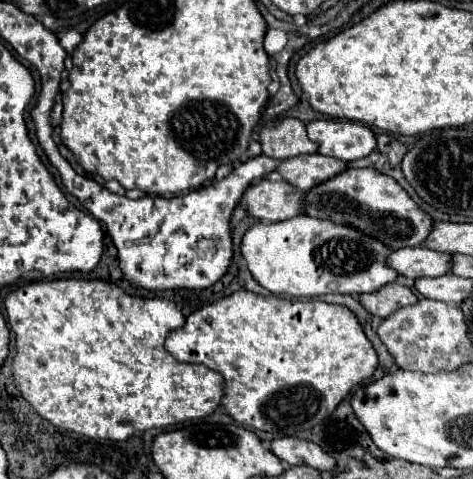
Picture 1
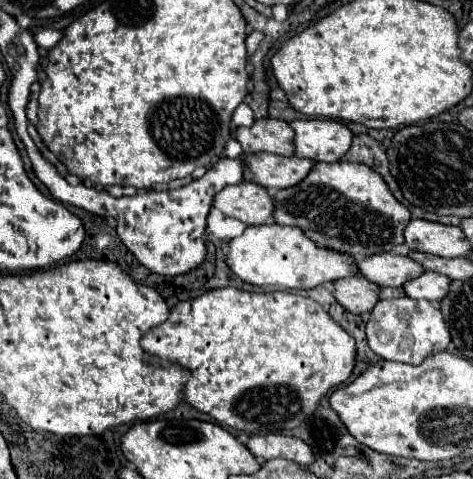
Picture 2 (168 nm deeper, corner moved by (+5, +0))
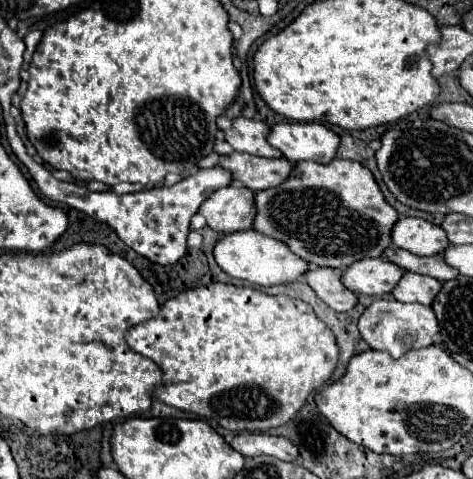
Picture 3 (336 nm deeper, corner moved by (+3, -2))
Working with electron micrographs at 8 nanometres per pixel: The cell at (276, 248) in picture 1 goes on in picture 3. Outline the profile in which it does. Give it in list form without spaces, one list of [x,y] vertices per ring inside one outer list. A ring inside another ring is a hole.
[[[247,229],[247,231],[235,231],[225,235],[217,241],[213,249],[217,265],[235,279],[245,279],[259,287],[271,287],[271,285],[285,285],[293,283],[299,277],[303,277],[309,271],[309,263],[295,255],[283,241],[273,239],[269,235],[263,235],[259,231]]]

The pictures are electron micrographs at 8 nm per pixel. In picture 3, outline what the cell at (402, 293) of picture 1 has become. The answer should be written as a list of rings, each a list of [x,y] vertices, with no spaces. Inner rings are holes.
[[[309,269],[305,281],[335,311],[351,311],[359,303],[359,295],[343,285],[339,269]]]

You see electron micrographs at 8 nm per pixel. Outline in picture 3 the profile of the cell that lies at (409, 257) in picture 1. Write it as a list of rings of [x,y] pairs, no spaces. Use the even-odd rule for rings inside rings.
[[[365,257],[349,265],[349,269],[343,273],[343,283],[355,293],[383,295],[393,291],[405,273],[407,271],[403,267],[389,263],[385,257]]]

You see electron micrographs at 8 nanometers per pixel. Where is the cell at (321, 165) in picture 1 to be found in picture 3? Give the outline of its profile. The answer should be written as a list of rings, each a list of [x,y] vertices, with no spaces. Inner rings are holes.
[[[231,153],[221,157],[219,165],[233,173],[233,179],[241,179],[251,191],[263,191],[281,185],[295,171],[295,163],[281,159],[265,159],[249,153]]]

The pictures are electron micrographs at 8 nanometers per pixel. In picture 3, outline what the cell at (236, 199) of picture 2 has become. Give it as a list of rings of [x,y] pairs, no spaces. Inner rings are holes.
[[[223,187],[209,195],[199,207],[199,213],[207,219],[207,225],[215,231],[233,233],[249,229],[255,215],[255,193],[247,187]]]

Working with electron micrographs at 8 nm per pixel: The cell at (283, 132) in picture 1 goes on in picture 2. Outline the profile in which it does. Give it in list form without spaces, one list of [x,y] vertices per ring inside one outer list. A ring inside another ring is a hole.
[[[257,119],[251,127],[237,127],[235,139],[241,143],[245,153],[275,153],[275,155],[293,155],[293,129],[279,119]]]

